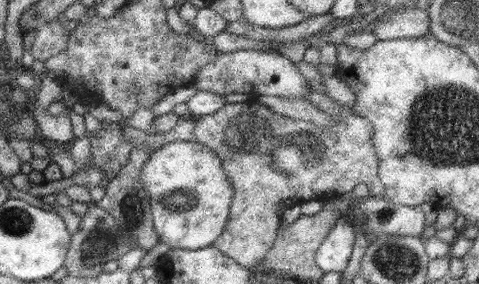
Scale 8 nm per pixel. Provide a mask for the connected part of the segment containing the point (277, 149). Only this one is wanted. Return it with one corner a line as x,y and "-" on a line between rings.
243,102
243,107
239,107
241,113
230,120
230,127
225,123
227,109
218,109
211,115
196,117
194,129
194,140
210,147
221,156
224,170
236,191
229,208
228,224
212,246
220,249
239,265
249,268
264,261
277,239
282,214
291,206
304,201
334,200
344,193
351,192
360,183
367,184
373,196
383,198
386,195
385,186
378,176
380,161
374,148
374,127
366,117
353,112
353,106
343,105
346,114
333,116
336,119
334,126
321,129
309,121
291,119
268,108
249,105

